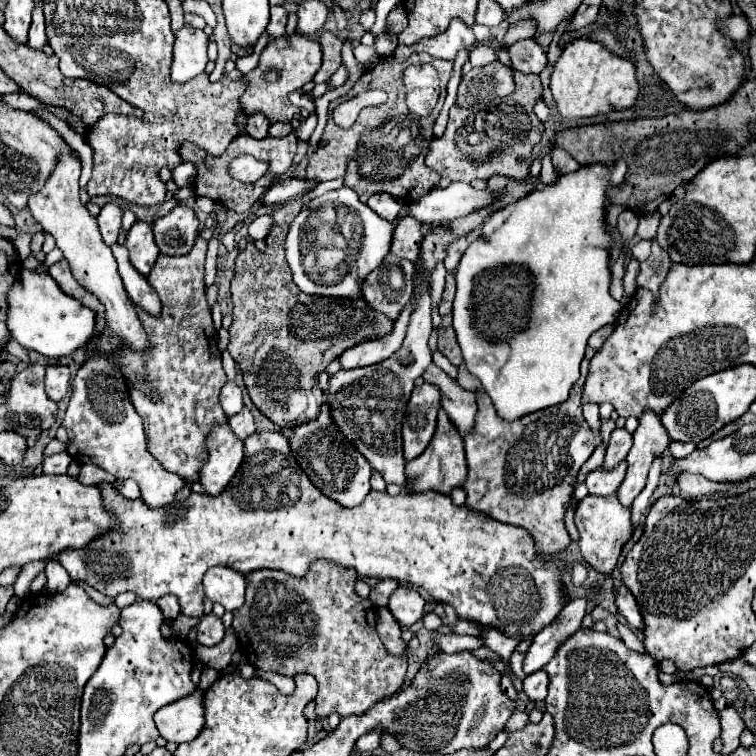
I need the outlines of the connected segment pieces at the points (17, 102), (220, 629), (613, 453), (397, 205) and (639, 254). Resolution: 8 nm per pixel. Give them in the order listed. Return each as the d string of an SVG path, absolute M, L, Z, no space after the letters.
M23 90L17 94L5 95L3 96L3 100L13 107L27 112L31 112L41 105L38 100L27 95Z
M213 613L209 615L203 615L197 623L197 641L201 645L207 645L207 647L213 647L217 643L221 643L225 635L225 627L221 623L219 617L215 617Z
M619 427L613 429L603 467L605 467L605 469L611 469L611 467L619 465L619 463L627 457L629 449L631 449L631 433L629 433L627 429L619 429Z
M377 193L377 195L371 195L367 205L383 219L387 221L395 221L397 215L399 215L399 209L403 207L401 199L393 197L393 195L387 195L387 193Z
M639 241L639 243L633 247L631 255L633 255L635 259L639 259L639 261L645 261L645 259L651 255L651 241Z

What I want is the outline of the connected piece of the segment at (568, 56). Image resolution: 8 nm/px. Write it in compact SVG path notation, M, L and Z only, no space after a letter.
M577 39L563 49L559 61L555 63L555 71L551 75L551 93L557 111L565 119L579 119L631 109L639 95L639 85L631 61L613 55L595 41Z

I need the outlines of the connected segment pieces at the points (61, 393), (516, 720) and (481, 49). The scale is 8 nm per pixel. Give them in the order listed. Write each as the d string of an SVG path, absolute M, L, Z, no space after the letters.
M51 365L45 367L45 393L53 401L61 401L69 389L69 367L65 365Z
M515 711L507 721L507 731L513 733L517 729L523 729L527 725L527 721L529 721L529 715L525 711Z
M475 45L471 55L469 55L469 61L473 67L485 67L485 65L495 61L495 51L491 47L485 47L485 45Z

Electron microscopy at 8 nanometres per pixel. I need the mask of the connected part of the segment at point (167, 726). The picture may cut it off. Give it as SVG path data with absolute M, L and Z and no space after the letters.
M197 687L191 695L177 699L177 703L159 709L153 715L153 719L159 729L159 735L165 741L173 741L173 743L193 741L195 735L205 725L203 691Z

